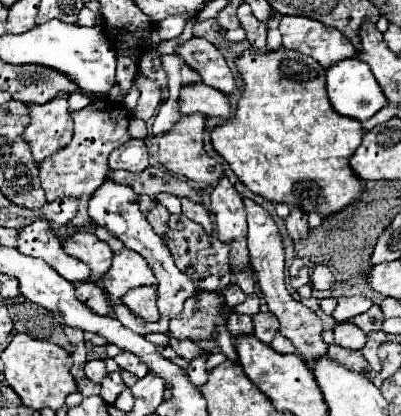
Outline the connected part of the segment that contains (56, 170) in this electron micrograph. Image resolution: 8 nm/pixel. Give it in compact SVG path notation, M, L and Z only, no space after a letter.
M99 98L91 104L87 104L83 110L71 112L73 122L75 122L75 134L73 140L59 150L57 154L47 156L41 166L39 166L39 178L41 178L41 186L45 190L47 202L53 202L55 198L61 196L77 196L79 198L79 214L73 218L73 226L89 226L89 216L87 216L87 202L91 198L91 194L105 182L109 166L107 166L107 156L111 154L111 150L119 148L121 144L125 144L131 136L127 132L129 120L131 120L131 112L121 104L121 102L113 102L109 98Z

